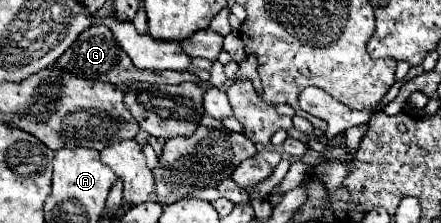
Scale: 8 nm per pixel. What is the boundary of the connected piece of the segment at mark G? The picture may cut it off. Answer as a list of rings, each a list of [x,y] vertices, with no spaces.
[[[91,26],[87,30],[83,30],[79,34],[79,38],[71,44],[71,48],[67,52],[63,52],[63,56],[57,60],[59,68],[65,68],[65,72],[73,74],[73,76],[81,76],[81,78],[89,78],[89,80],[105,80],[111,84],[119,84],[119,82],[133,82],[133,80],[141,80],[141,82],[151,82],[151,84],[181,84],[181,82],[201,82],[195,74],[189,72],[173,72],[173,70],[139,70],[133,68],[133,62],[129,60],[129,56],[125,54],[123,48],[119,48],[115,36],[109,32],[107,26]]]

